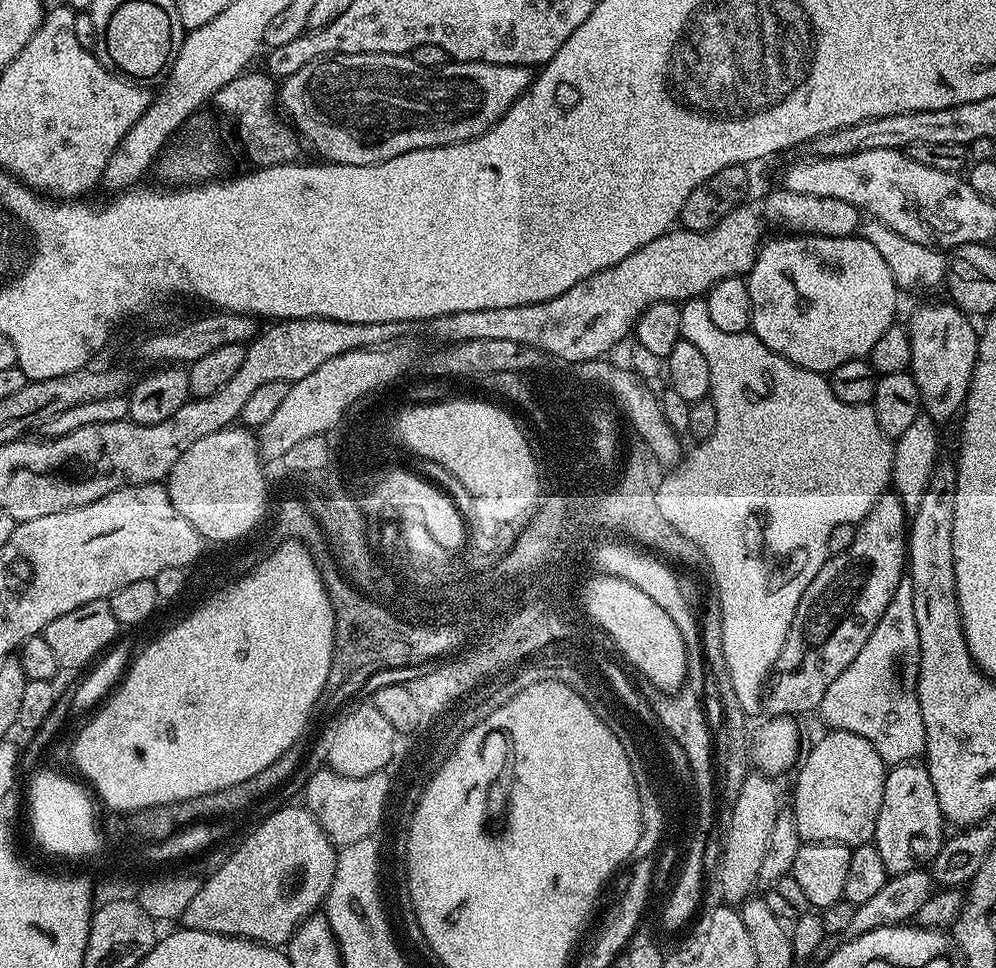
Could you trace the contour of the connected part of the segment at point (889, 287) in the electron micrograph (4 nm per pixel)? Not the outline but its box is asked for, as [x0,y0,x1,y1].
[746,234,898,374]

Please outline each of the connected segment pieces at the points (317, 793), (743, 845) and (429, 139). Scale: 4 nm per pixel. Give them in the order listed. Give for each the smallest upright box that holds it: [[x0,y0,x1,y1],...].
[[303,766,394,848],[715,771,782,906],[278,52,533,166]]

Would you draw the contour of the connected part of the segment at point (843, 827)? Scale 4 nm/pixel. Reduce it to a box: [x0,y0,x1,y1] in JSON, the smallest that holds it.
[790,730,885,846]

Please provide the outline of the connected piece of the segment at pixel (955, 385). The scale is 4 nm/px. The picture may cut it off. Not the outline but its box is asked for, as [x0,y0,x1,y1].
[906,302,978,422]

